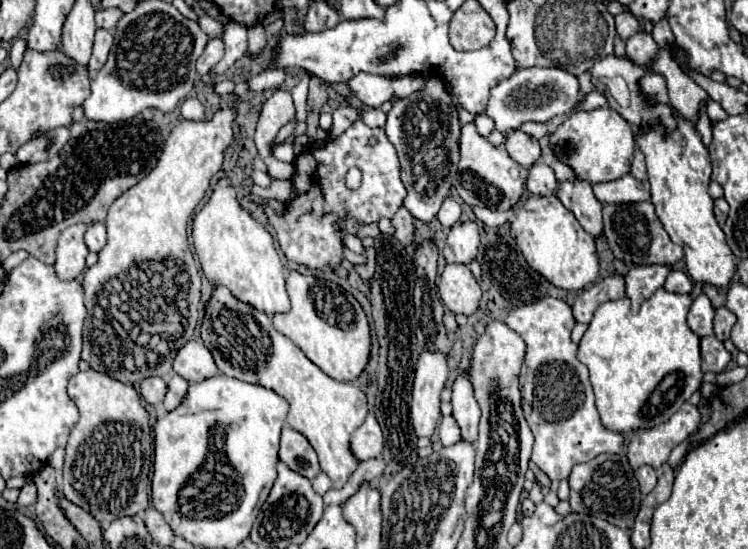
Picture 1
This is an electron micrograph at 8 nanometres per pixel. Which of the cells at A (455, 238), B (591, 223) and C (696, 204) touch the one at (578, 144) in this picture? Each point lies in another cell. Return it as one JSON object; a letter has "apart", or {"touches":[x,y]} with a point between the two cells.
{"A":"apart","B":{"touches":[584,181]},"C":{"touches":[634,139]}}

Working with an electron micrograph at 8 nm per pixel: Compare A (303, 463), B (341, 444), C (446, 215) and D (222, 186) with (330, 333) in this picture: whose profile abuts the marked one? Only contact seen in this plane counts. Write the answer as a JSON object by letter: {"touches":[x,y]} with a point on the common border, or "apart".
{"A":"apart","B":{"touches":[305,354]},"C":"apart","D":{"touches":[287,294]}}

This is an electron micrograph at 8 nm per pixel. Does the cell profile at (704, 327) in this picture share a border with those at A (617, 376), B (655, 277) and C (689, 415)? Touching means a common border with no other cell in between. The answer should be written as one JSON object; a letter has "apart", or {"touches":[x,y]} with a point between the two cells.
{"A":{"touches":[687,322]},"B":"apart","C":"apart"}

